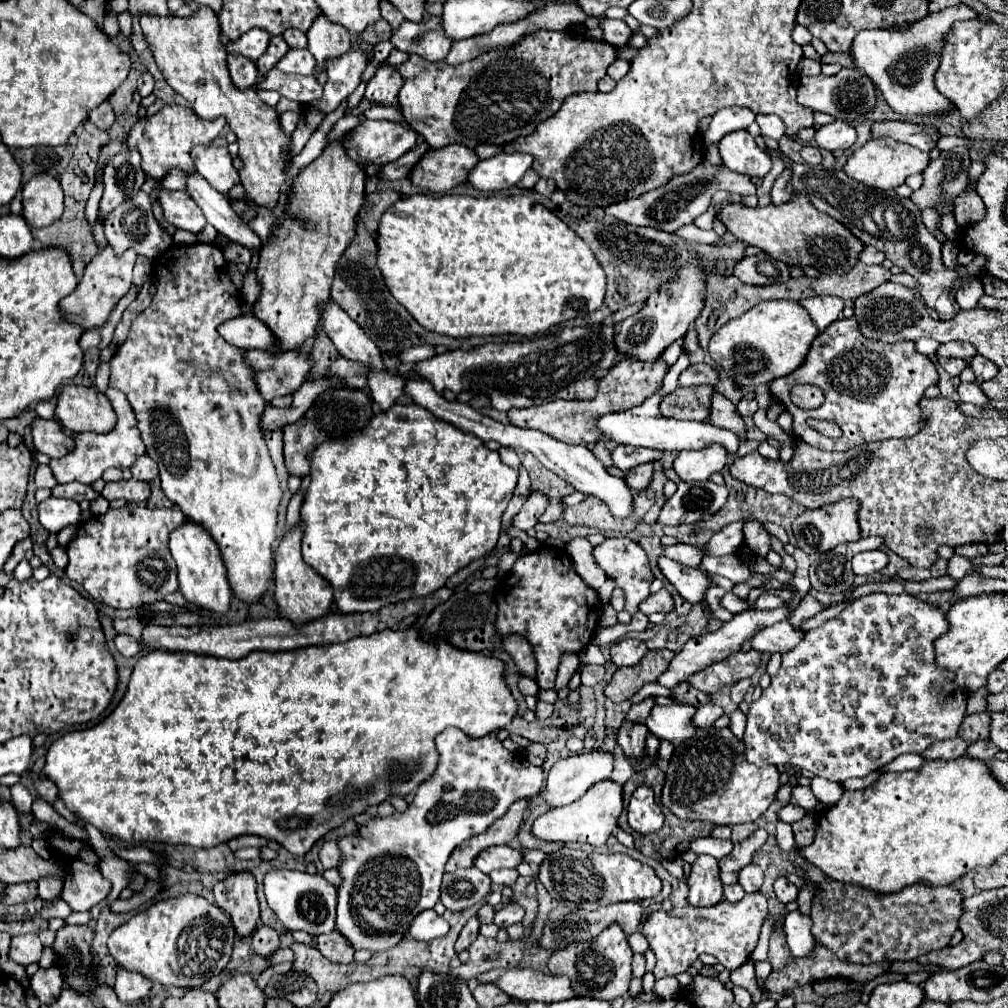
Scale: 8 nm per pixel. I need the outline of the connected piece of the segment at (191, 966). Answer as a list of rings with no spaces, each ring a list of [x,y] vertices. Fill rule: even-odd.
[[[185,892],[135,914],[119,930],[113,930],[107,946],[121,968],[141,972],[163,986],[189,990],[221,974],[231,958],[233,940],[235,928],[231,926],[229,914],[201,894]]]

